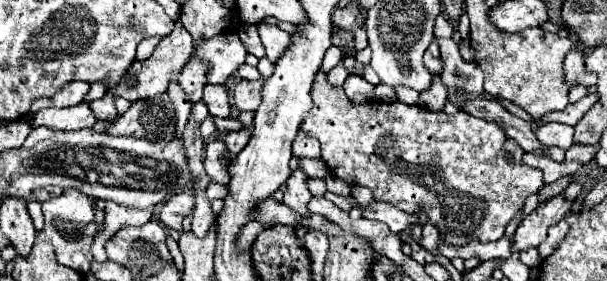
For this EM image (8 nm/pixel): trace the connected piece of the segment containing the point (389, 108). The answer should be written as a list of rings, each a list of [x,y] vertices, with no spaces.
[[[318,71],[316,77],[314,77],[314,85],[312,85],[312,109],[310,113],[306,115],[306,121],[302,121],[302,131],[314,135],[320,145],[322,145],[322,159],[326,161],[326,165],[330,167],[330,171],[340,177],[342,181],[350,183],[350,185],[364,185],[364,187],[370,187],[374,197],[378,197],[380,201],[386,201],[390,205],[396,205],[398,209],[402,209],[404,213],[410,213],[410,215],[416,215],[420,209],[424,209],[428,213],[428,221],[432,221],[440,233],[446,233],[446,241],[462,241],[462,245],[470,243],[470,241],[498,241],[502,235],[504,235],[504,229],[506,225],[510,223],[510,219],[514,217],[514,213],[518,213],[526,201],[528,195],[536,193],[544,181],[542,181],[542,171],[540,169],[534,169],[534,167],[528,167],[524,163],[514,163],[514,159],[508,159],[506,157],[506,151],[502,149],[504,141],[506,141],[506,133],[504,129],[494,123],[494,121],[484,121],[484,119],[478,119],[478,117],[472,117],[464,111],[458,111],[454,115],[446,115],[444,111],[430,111],[422,105],[404,105],[400,101],[392,101],[392,103],[384,103],[384,101],[366,101],[366,103],[352,103],[344,89],[342,87],[334,87],[328,83],[326,79],[326,73]]]

